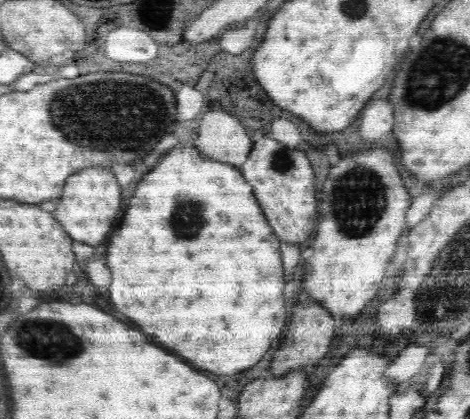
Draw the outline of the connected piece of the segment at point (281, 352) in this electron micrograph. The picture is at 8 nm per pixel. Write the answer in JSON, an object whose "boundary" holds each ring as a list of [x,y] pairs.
{"boundary":[[[308,300],[294,308],[294,316],[288,324],[288,332],[284,332],[284,342],[280,344],[282,348],[278,348],[278,352],[274,354],[274,358],[270,362],[272,366],[270,366],[269,376],[284,376],[284,374],[292,372],[294,368],[316,366],[328,352],[337,328],[336,320],[326,312],[328,308],[322,308],[316,302],[316,300]]]}

